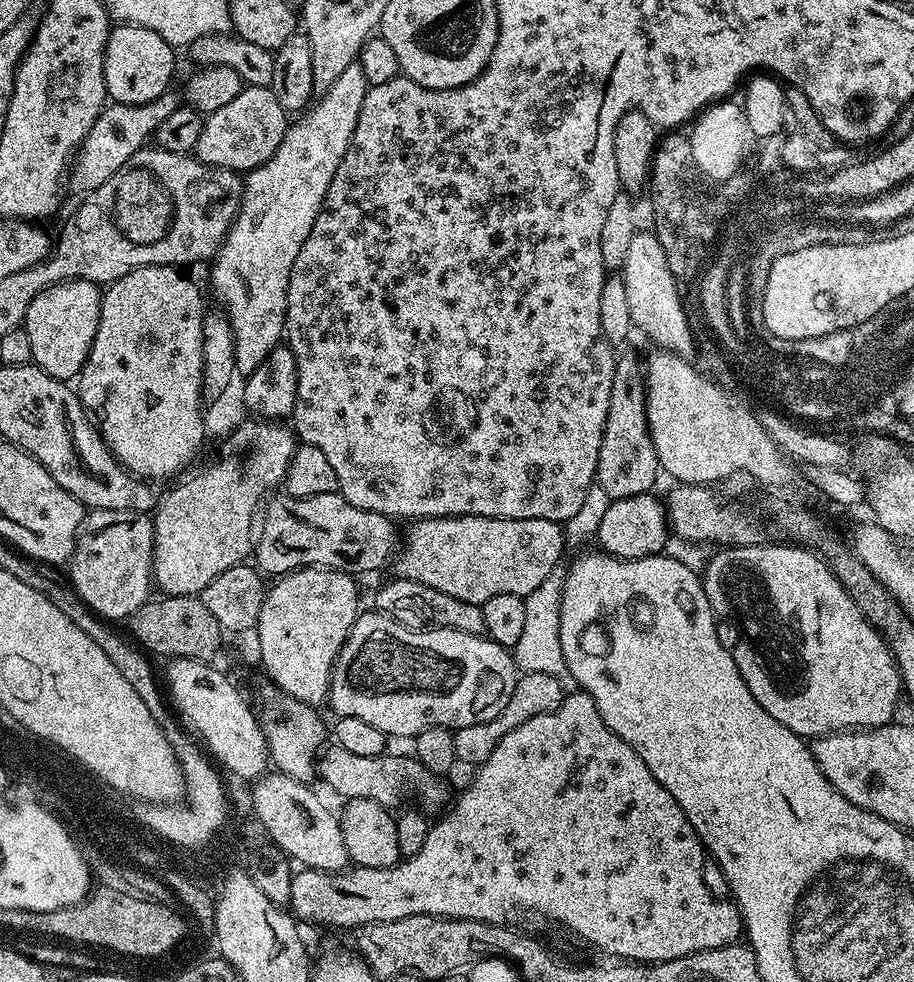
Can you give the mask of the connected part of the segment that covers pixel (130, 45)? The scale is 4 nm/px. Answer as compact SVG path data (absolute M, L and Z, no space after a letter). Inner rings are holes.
M117 23L108 33L104 51L104 77L108 100L117 104L145 104L154 102L169 91L172 75L176 72L176 56L171 44L167 44L154 30L146 30L137 24Z

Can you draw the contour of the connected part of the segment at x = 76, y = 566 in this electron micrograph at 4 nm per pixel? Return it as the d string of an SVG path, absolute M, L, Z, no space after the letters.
M93 508L80 524L72 559L66 565L67 579L76 595L105 621L123 621L150 599L148 591L154 588L152 522L153 517L142 512Z

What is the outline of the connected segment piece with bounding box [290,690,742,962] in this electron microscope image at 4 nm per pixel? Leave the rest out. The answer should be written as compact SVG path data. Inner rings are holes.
M583 690L565 695L562 706L550 714L538 714L526 722L522 722L514 730L510 730L494 746L490 758L475 769L476 777L472 784L464 788L464 793L452 804L452 809L433 823L426 834L426 842L416 856L401 859L399 864L389 868L349 867L343 872L323 872L320 869L301 869L293 875L292 897L290 908L293 915L302 922L310 920L338 928L358 930L374 922L394 922L398 918L410 918L418 914L441 916L447 920L484 920L488 924L507 925L516 916L516 908L520 912L537 912L556 924L576 932L580 940L593 944L600 952L609 952L624 962L659 962L689 956L702 950L714 950L718 946L737 943L742 936L740 909L735 903L725 902L712 896L706 888L704 877L704 861L706 849L700 843L700 835L690 826L682 806L674 802L670 790L650 774L650 766L642 762L642 758L627 744L606 722L602 722L602 714L598 714L598 706L594 698Z

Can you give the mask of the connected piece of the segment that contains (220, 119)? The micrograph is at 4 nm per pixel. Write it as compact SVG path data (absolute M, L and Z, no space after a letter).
M246 86L222 110L204 116L204 129L194 149L197 160L210 166L247 174L262 166L278 150L290 123L289 113L278 102L271 87Z

